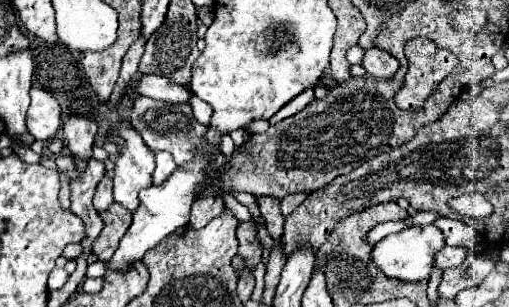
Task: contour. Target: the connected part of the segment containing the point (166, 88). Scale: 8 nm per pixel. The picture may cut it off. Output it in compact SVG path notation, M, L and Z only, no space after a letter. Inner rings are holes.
M141 74L135 80L135 90L141 96L149 96L155 100L163 100L169 104L179 104L179 102L187 102L193 94L191 90L187 90L185 86L179 86L163 76L151 76L151 74Z

